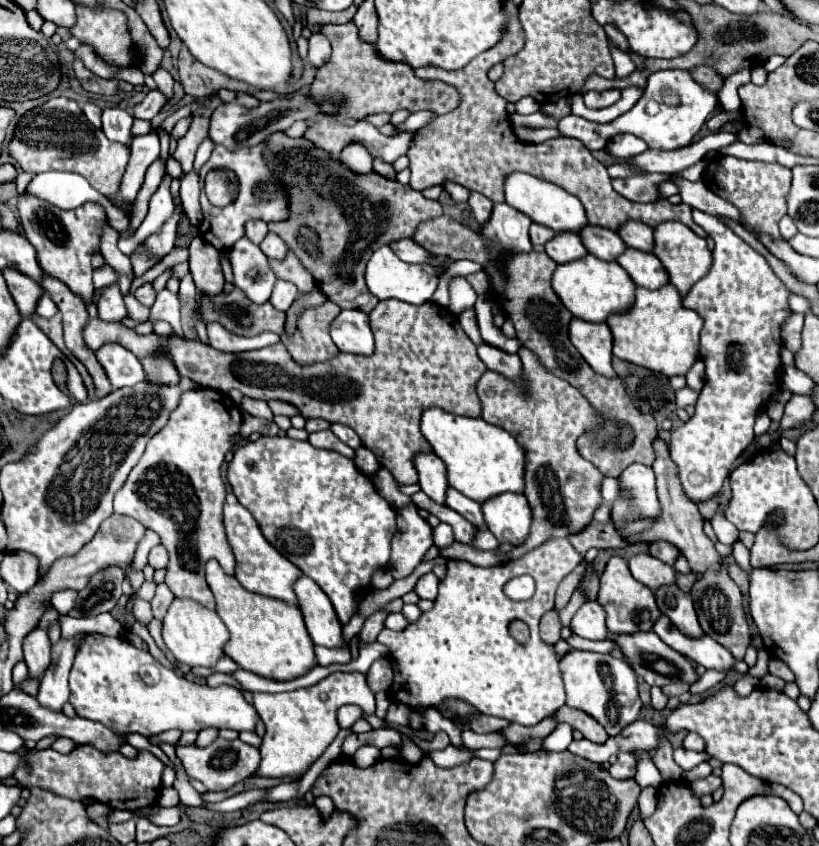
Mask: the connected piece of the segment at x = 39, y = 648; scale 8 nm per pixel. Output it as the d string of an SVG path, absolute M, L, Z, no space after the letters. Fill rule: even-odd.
M34 628L26 638L24 638L24 662L28 666L30 678L42 678L42 674L48 670L52 658L50 658L50 640L48 634L40 628Z

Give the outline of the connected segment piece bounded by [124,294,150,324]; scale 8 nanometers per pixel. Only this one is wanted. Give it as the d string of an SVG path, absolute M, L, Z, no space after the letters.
M132 294L124 296L124 302L126 302L128 316L130 316L132 320L136 320L138 324L142 324L142 322L146 322L146 320L150 318L150 310L148 310L146 306L142 306L142 304L132 296Z

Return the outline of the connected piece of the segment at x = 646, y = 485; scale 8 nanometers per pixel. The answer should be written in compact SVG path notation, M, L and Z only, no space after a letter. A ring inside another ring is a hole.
M630 464L622 472L620 480L634 496L634 504L614 502L614 506L612 506L612 522L614 524L620 520L638 520L638 518L660 514L662 508L658 506L656 478L654 478L654 470L650 466Z

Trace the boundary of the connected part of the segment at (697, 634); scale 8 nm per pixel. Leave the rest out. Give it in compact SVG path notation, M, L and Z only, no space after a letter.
M662 586L656 592L656 602L662 614L666 614L682 634L688 638L702 638L704 630L698 624L696 610L688 594L684 594L678 586Z

